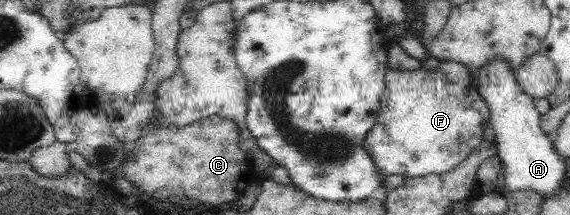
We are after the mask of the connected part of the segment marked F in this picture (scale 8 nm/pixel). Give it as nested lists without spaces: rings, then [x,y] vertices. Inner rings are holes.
[[[439,67],[389,68],[380,101],[376,123],[363,140],[363,148],[370,154],[382,177],[404,175],[420,178],[451,171],[484,141],[484,126],[490,125],[490,108],[482,103],[482,96],[472,93],[470,87],[463,87],[459,79],[448,81]]]

